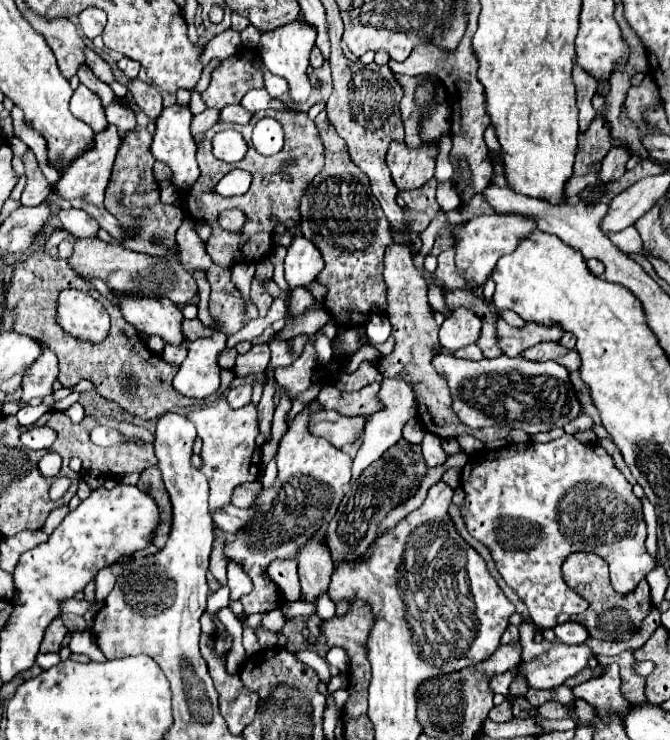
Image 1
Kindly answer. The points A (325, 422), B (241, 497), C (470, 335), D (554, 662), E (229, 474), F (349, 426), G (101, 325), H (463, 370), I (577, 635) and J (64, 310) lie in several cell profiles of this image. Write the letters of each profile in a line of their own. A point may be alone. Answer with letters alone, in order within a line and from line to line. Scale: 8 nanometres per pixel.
A F
B
C
D
E
G J
H
I

